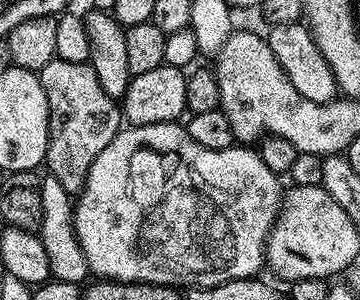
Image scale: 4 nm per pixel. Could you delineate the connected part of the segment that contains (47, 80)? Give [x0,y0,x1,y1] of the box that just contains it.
[39,58,122,196]

